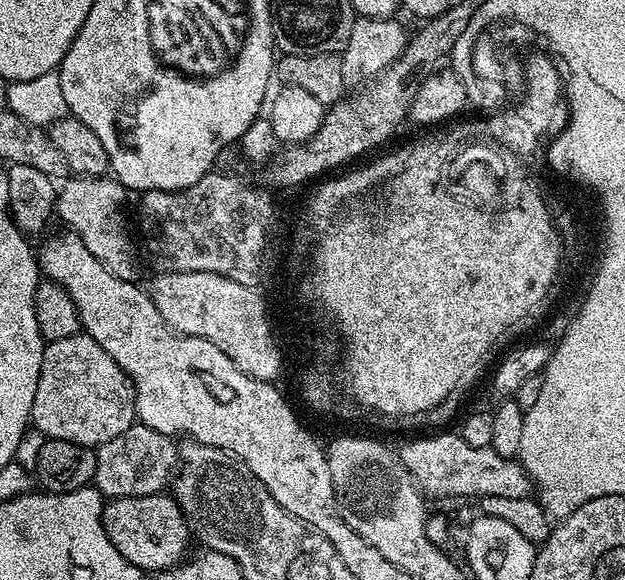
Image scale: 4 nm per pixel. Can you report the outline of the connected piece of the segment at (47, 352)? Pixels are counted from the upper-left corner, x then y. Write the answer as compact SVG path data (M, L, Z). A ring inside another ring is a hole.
M79 334L72 338L51 340L42 350L42 365L30 419L43 437L83 446L97 446L116 438L116 434L124 434L124 430L135 424L134 390L126 371L92 337Z

